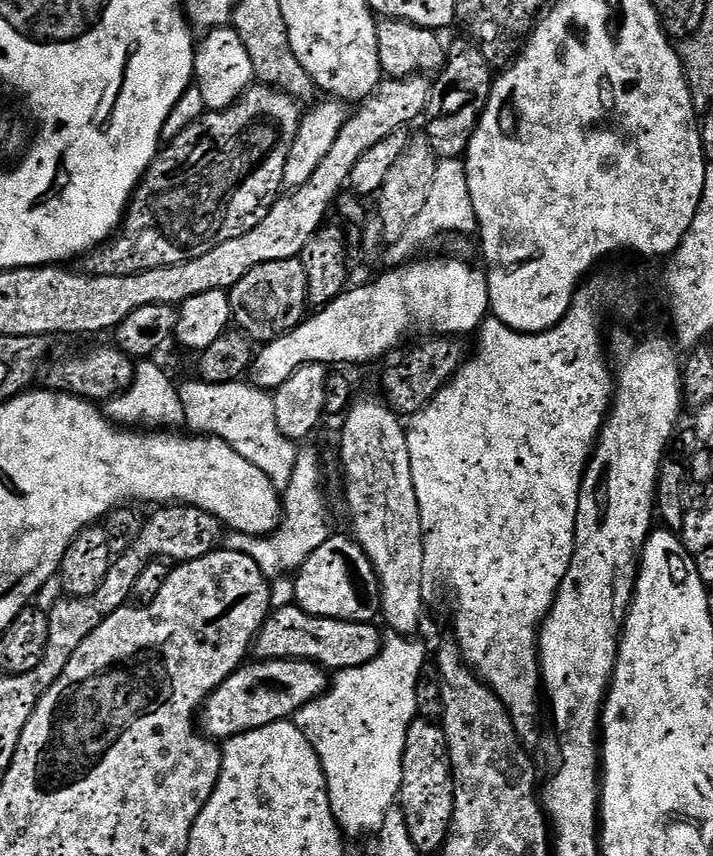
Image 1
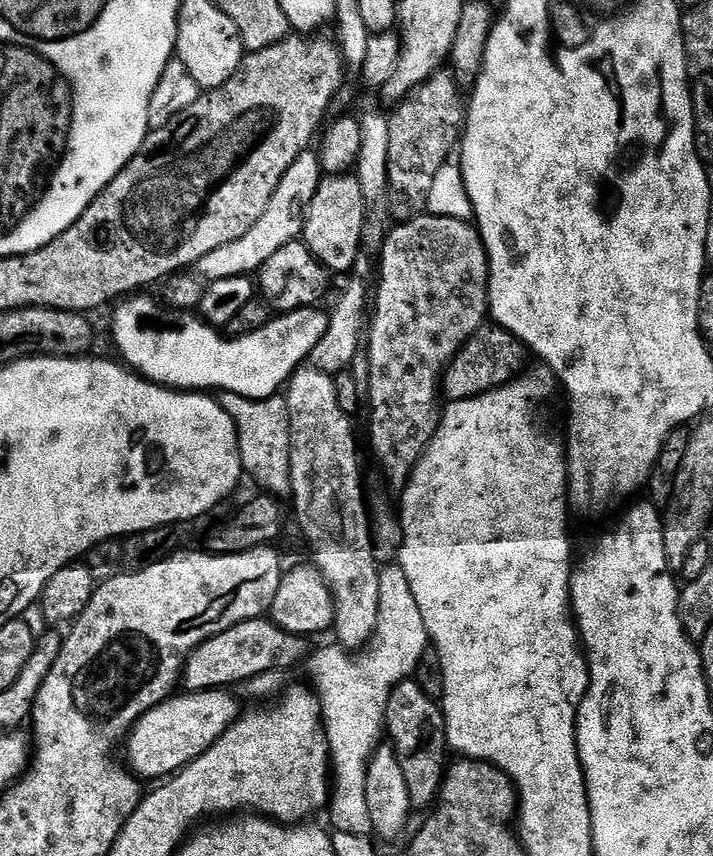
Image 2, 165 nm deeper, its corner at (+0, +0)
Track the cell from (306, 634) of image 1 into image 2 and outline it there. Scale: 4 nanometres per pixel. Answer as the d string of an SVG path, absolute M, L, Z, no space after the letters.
M271 619L247 620L217 636L211 636L189 652L182 665L183 691L210 692L224 690L227 684L249 682L256 675L275 673L276 668L292 668L300 659L309 655L309 641L303 636L295 636L282 630Z

